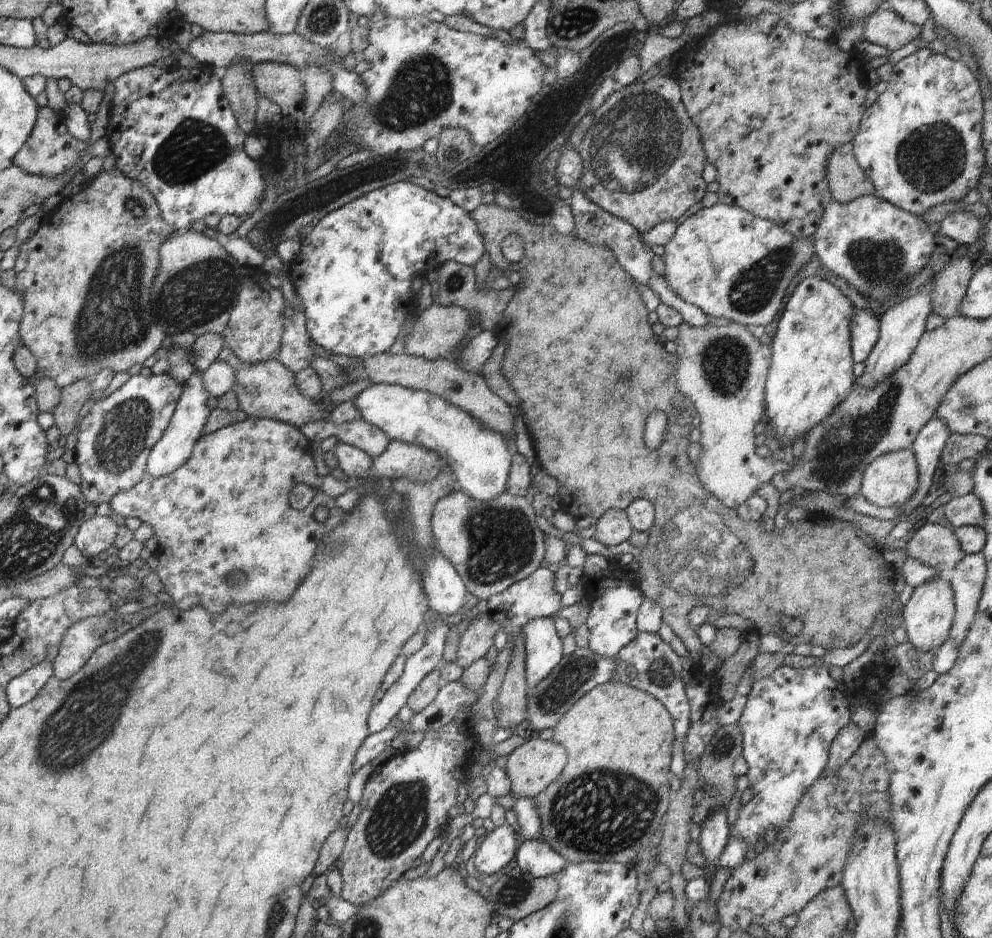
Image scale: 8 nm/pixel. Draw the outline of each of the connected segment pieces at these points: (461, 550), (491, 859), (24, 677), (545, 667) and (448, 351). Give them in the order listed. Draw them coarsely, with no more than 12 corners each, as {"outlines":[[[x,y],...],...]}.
{"outlines":[[[462,489],[436,502],[435,548],[469,596],[543,565],[531,502]],[[514,826],[487,833],[474,853],[478,875],[510,864],[518,848]],[[44,659],[6,686],[10,707],[31,701],[52,675]],[[552,617],[521,626],[528,689],[560,662]],[[432,303],[405,352],[449,358],[473,326],[465,308]]]}

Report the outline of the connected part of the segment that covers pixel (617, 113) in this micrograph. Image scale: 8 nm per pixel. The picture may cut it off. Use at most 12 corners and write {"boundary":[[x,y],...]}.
{"boundary":[[660,71],[616,90],[580,189],[643,234],[707,192],[700,131]]}

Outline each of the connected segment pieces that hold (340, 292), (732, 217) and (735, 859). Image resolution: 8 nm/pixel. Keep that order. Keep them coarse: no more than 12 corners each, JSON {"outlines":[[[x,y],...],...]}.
{"outlines":[[[402,181],[324,215],[288,263],[311,340],[388,353],[413,276],[484,252]],[[703,207],[663,246],[708,316],[768,326],[813,259],[740,207]],[[826,668],[752,683],[738,724],[754,798],[717,870],[784,826],[851,721]]]}

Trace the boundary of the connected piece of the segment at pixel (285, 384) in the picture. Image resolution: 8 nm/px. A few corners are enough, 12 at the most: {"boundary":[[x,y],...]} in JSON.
{"boundary":[[225,346],[233,390],[248,417],[295,426],[327,418],[279,360],[249,365]]}

